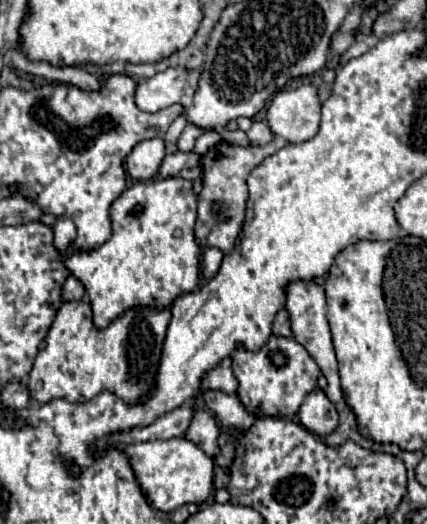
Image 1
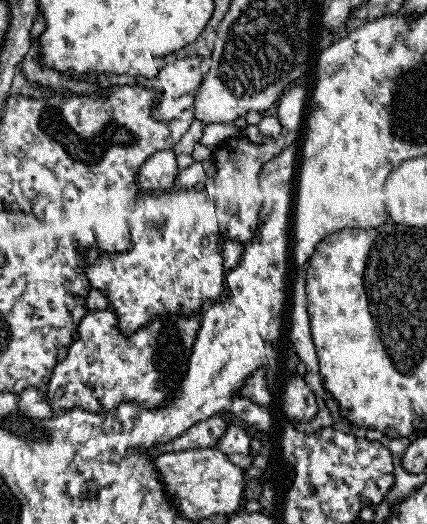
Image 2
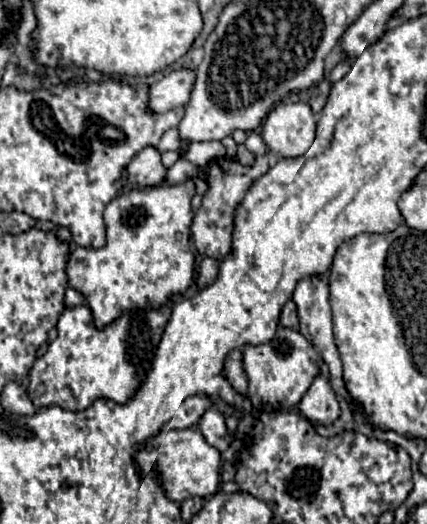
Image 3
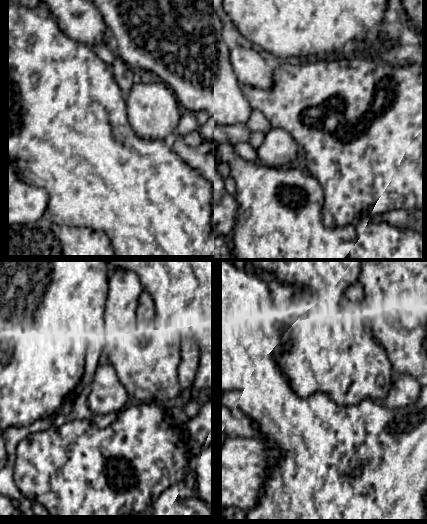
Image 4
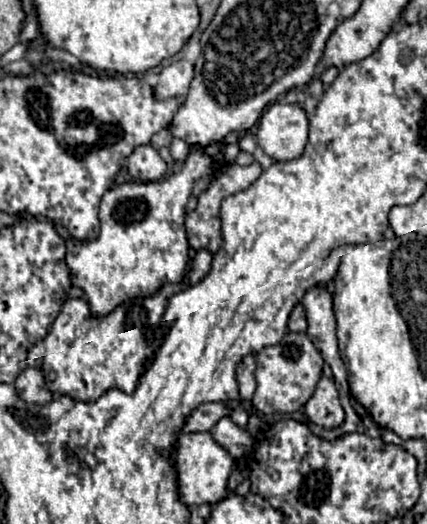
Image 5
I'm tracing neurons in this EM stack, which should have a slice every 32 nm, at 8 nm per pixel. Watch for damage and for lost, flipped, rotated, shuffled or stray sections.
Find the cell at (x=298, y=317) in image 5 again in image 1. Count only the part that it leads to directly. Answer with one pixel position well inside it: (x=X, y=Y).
(x=282, y=326)

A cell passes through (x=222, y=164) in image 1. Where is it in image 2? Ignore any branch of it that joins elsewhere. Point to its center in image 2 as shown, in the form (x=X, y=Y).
(x=238, y=162)

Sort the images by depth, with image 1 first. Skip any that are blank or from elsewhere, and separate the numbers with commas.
1, 2, 3, 4, 5

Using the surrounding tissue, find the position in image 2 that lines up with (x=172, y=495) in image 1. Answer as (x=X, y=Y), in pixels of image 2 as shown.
(x=197, y=506)

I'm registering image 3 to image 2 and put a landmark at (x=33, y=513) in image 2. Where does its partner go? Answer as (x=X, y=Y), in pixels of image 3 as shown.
(x=16, y=511)

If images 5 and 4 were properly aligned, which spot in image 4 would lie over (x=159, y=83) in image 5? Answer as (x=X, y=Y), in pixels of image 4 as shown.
(x=263, y=69)

